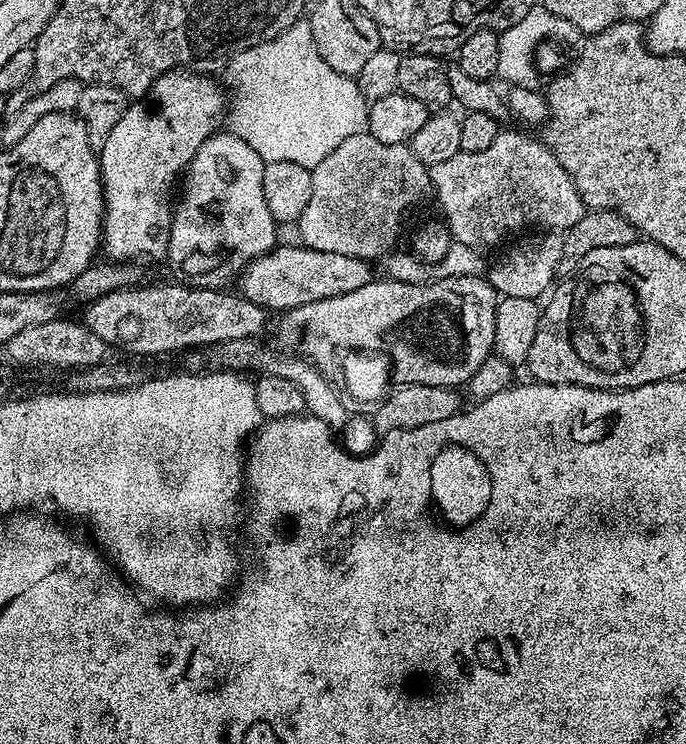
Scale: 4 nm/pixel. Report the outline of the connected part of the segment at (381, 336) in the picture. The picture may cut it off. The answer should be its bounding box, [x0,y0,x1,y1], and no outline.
[276,275,498,388]

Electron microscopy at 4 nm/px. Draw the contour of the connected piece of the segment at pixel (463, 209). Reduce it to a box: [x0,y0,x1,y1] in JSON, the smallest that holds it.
[430,130,586,250]

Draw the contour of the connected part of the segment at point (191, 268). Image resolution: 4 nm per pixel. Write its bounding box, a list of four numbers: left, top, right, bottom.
[166,134,278,289]

